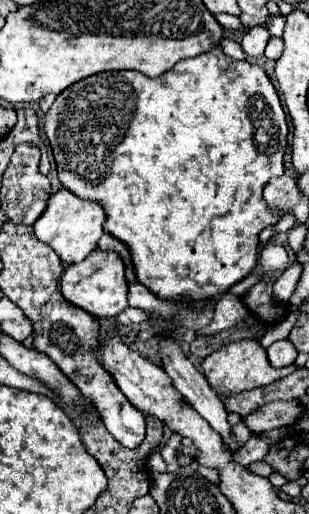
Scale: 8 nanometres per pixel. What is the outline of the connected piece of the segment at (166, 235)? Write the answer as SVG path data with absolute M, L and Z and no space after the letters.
M220 47L212 49L210 53L202 53L194 59L178 61L174 69L166 71L158 79L150 79L134 71L118 71L118 73L98 73L94 77L88 77L86 81L78 81L78 85L72 85L70 89L58 95L58 99L44 117L44 131L54 151L54 159L58 165L58 179L62 187L72 191L76 197L84 201L96 201L104 207L106 211L104 233L112 235L114 239L122 241L128 247L138 283L148 287L158 299L186 301L186 305L202 309L206 301L226 293L234 283L242 281L246 275L252 273L258 261L258 233L266 227L276 225L284 217L270 211L262 197L262 189L268 183L268 179L284 175L288 127L278 93L260 65L252 65L248 61L234 61L226 57Z

